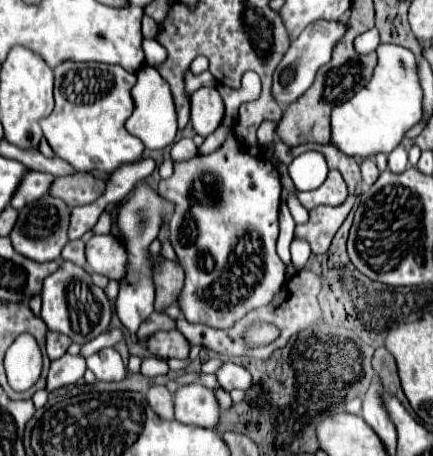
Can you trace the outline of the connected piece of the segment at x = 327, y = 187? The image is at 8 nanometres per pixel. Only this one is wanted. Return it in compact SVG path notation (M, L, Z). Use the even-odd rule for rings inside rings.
M335 170L329 172L327 180L317 188L317 190L311 190L311 192L299 192L299 200L301 204L311 210L319 204L327 204L327 206L339 206L343 204L347 198L347 184L343 182L343 176Z

